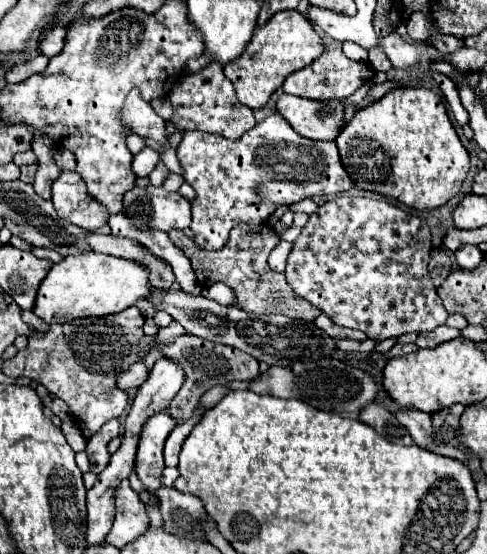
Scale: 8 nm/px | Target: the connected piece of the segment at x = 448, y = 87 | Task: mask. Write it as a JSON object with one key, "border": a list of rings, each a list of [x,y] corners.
{"border":[[[431,71],[430,75],[437,82],[437,84],[439,84],[439,87],[443,91],[444,97],[449,104],[450,109],[454,114],[457,122],[463,126],[468,124],[468,112],[464,109],[460,101],[458,91],[453,81],[449,77],[446,77],[445,75],[436,73],[434,71]]]}

